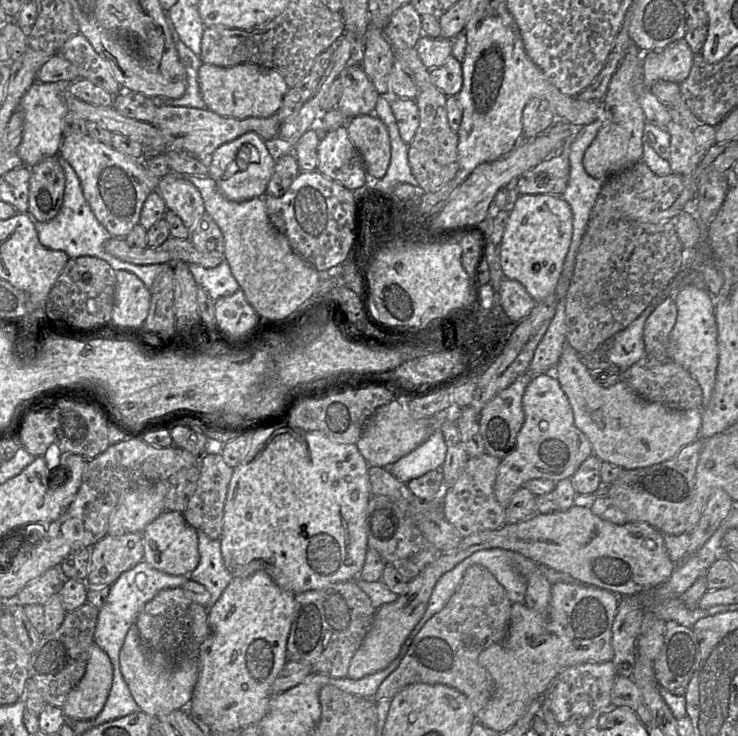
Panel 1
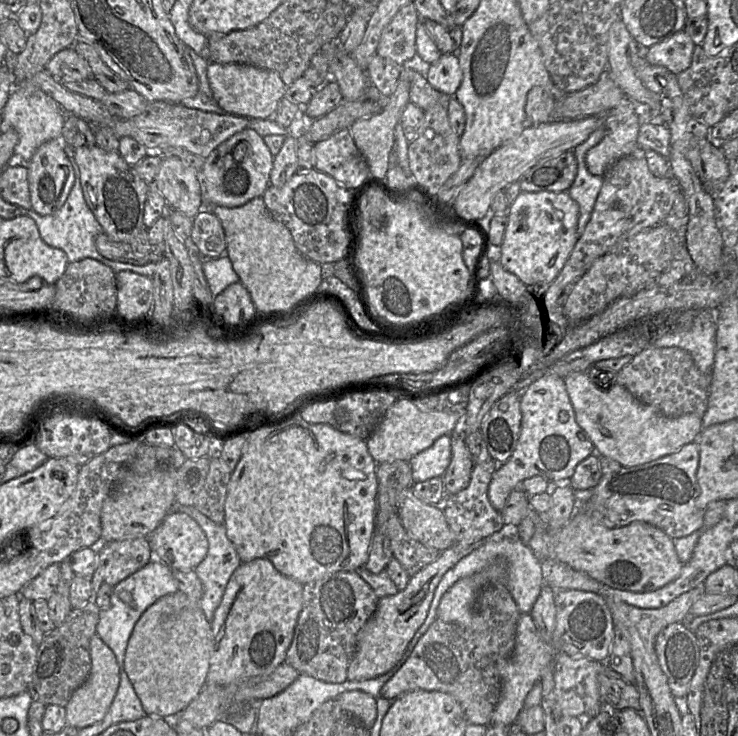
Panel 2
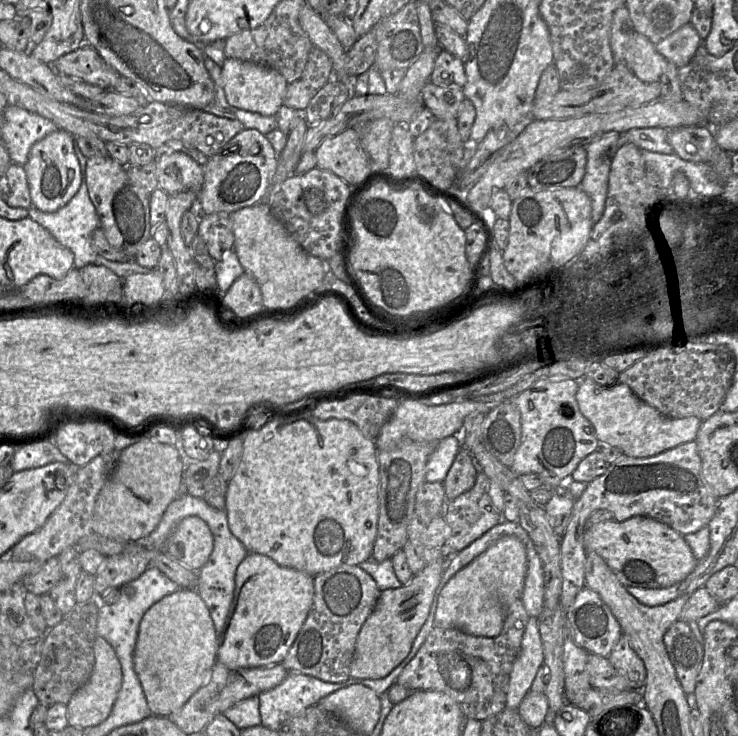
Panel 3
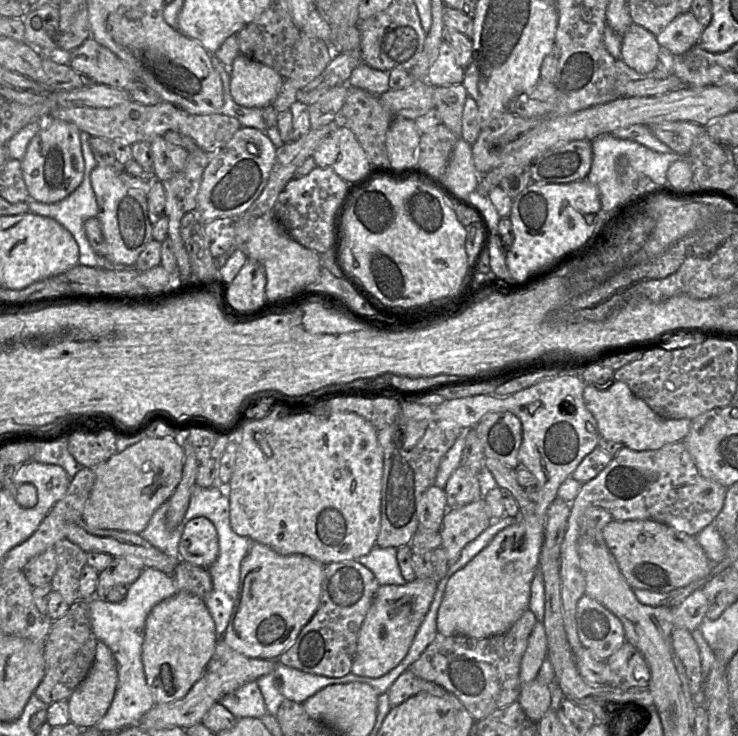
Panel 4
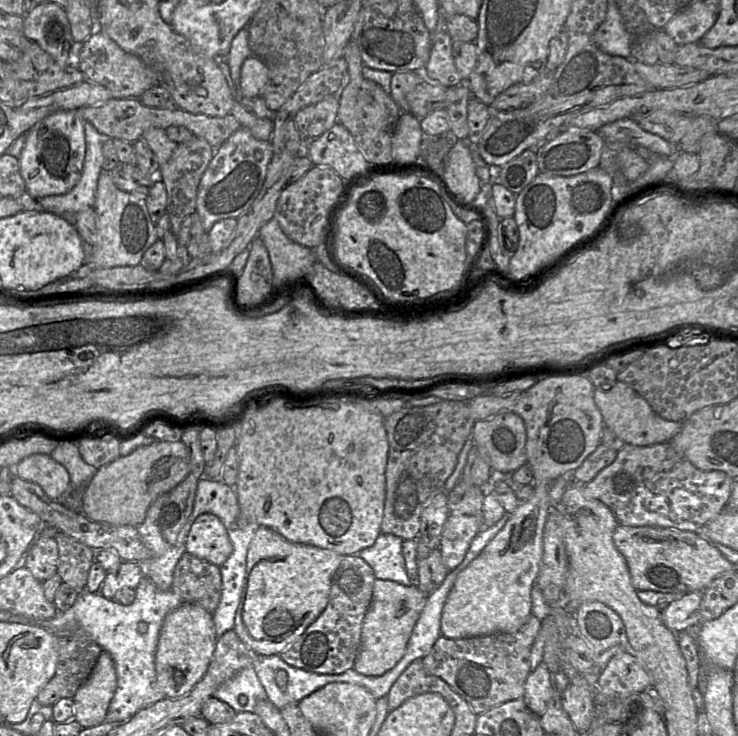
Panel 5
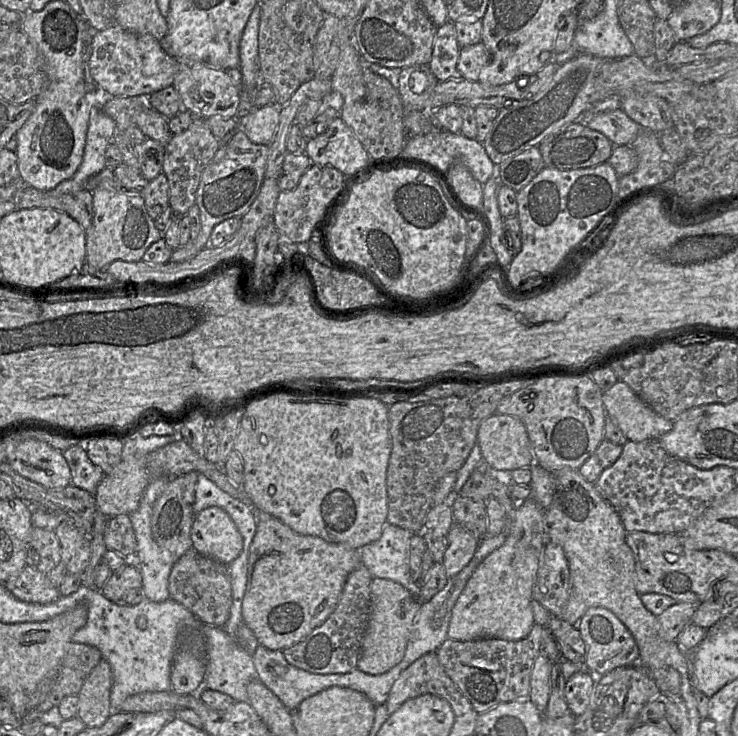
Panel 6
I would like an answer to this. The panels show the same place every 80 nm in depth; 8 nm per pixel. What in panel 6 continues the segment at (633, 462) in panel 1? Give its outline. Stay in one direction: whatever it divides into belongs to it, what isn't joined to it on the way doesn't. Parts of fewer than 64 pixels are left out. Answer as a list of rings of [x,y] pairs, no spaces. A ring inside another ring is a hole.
[[[622,380],[602,393],[607,416],[620,428],[627,440],[658,440],[673,428],[673,422],[657,414]]]

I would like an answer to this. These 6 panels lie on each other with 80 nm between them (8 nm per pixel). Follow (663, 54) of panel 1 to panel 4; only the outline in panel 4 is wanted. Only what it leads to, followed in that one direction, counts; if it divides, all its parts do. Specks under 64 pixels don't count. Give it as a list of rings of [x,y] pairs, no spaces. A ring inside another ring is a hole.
[[[688,11],[677,16],[656,38],[660,47],[677,56],[699,45],[704,29],[692,12]]]

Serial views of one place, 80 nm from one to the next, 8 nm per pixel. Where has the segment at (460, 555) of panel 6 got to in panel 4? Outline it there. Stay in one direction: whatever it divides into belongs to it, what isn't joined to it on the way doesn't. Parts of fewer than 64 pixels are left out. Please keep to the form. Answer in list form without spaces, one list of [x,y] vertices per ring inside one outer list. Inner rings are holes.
[[[484,498],[458,508],[448,508],[442,521],[441,547],[445,550],[448,566],[454,563],[462,549],[491,523]]]

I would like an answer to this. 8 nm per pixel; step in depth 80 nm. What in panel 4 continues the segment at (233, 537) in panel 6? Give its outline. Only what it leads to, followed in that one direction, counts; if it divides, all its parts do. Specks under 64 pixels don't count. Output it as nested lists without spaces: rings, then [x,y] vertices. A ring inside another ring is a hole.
[[[206,517],[191,519],[185,526],[178,545],[182,561],[202,568],[210,567],[218,557],[218,534]]]

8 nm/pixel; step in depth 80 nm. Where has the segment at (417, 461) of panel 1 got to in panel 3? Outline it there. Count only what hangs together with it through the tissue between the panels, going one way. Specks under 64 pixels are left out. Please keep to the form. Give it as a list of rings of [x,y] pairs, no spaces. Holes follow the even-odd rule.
[[[450,435],[440,440],[427,460],[425,480],[443,482],[460,449],[461,438],[459,435]]]

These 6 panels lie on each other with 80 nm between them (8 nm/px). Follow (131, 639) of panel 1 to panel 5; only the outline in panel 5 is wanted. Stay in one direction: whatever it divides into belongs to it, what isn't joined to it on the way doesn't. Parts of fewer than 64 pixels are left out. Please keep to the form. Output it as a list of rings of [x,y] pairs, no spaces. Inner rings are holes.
[[[182,602],[162,624],[155,652],[157,684],[167,698],[180,698],[204,676],[215,651],[217,636],[213,615],[201,606]]]

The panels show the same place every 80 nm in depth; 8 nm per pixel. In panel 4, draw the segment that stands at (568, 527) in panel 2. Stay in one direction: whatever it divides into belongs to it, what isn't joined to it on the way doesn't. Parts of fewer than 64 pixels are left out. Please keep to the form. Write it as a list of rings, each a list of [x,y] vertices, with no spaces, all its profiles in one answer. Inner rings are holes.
[[[613,519],[604,526],[602,535],[622,575],[633,589],[670,592],[694,581],[708,579],[713,574],[714,564],[696,537],[662,522]]]

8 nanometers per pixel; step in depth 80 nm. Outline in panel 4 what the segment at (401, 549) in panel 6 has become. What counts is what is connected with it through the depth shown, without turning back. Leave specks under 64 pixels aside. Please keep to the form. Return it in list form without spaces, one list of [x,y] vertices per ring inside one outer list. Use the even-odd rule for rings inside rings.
[[[375,545],[368,554],[360,556],[356,560],[373,572],[379,585],[407,583],[401,574],[395,547],[382,548]]]

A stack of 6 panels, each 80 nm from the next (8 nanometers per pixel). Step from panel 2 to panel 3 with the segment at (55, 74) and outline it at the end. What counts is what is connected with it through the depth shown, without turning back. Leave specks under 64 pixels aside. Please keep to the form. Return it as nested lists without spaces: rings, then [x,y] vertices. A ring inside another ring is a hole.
[[[86,43],[59,57],[54,63],[54,69],[58,74],[82,79],[104,90],[113,90],[120,76],[91,45]]]

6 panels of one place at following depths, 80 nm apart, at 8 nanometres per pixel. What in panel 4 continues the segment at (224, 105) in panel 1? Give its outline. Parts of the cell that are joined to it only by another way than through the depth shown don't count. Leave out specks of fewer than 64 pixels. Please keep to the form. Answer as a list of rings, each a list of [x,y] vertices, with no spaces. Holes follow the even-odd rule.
[[[238,55],[232,64],[230,93],[240,106],[259,108],[272,105],[284,78],[274,69]]]

